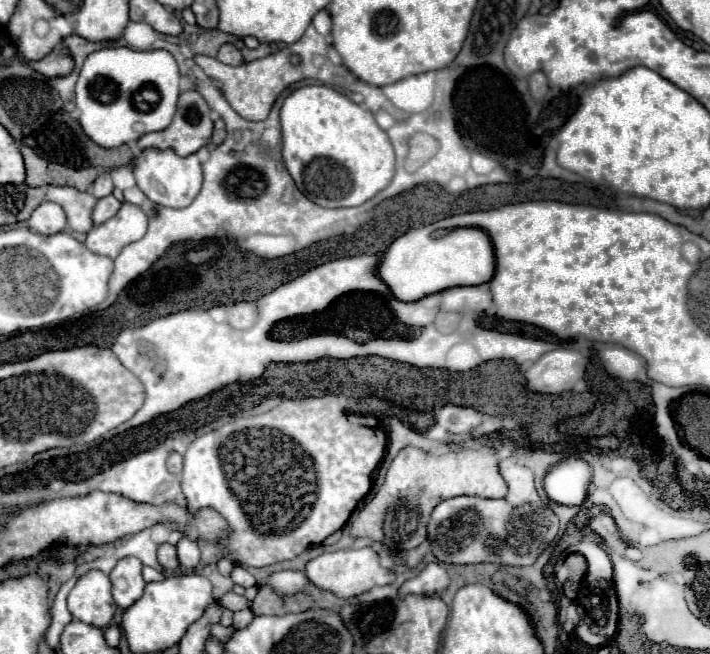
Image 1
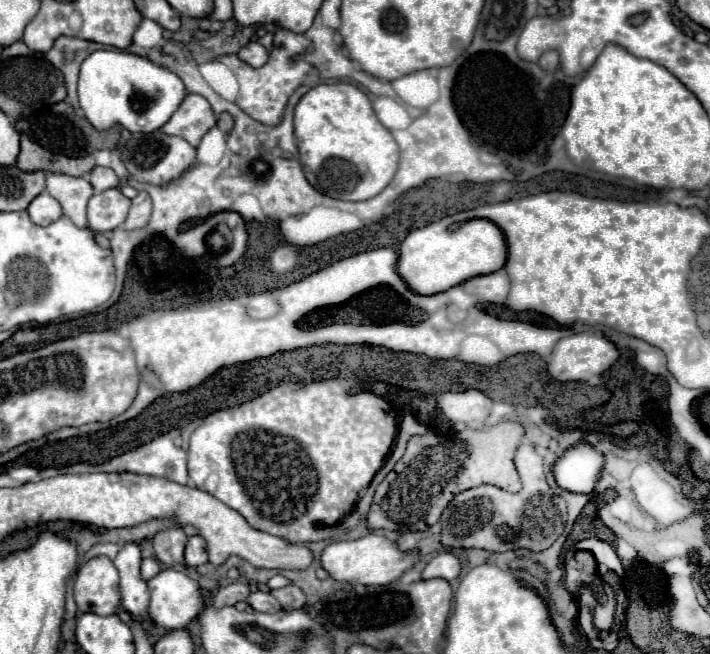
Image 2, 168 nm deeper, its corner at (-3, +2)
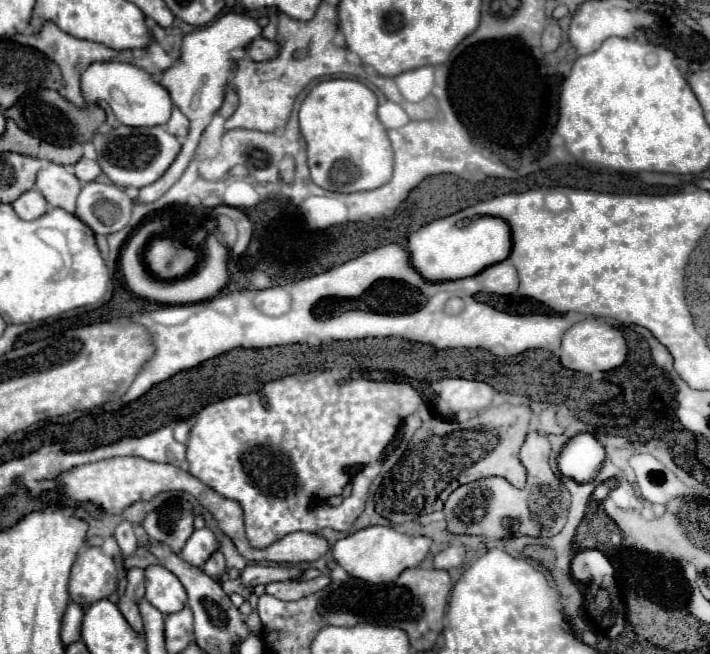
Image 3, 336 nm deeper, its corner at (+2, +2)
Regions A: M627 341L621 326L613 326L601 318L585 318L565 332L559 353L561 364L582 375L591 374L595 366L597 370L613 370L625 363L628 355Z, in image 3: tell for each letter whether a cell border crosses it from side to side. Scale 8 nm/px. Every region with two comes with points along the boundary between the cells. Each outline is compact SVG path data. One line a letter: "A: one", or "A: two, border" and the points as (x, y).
A: one

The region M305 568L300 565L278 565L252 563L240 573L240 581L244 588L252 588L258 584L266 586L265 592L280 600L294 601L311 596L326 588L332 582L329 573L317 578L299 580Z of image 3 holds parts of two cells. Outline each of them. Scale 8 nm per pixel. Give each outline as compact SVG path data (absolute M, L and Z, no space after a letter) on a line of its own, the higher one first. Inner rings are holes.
M252 563L240 572L240 581L244 588L251 589L258 584L266 586L271 582L298 579L304 571L305 568L300 565Z
M325 573L317 578L306 580L295 579L271 582L271 584L266 585L265 592L278 597L280 600L294 601L319 592L319 590L326 588L331 582L332 577L329 573Z

